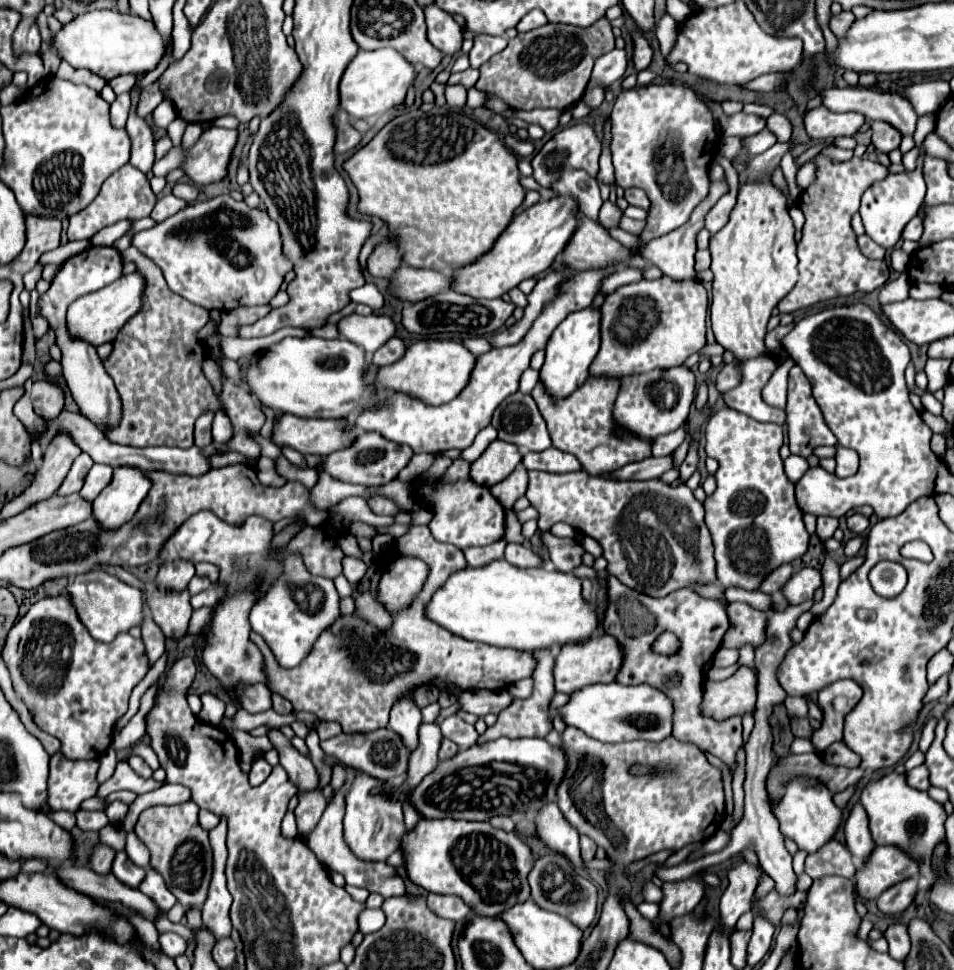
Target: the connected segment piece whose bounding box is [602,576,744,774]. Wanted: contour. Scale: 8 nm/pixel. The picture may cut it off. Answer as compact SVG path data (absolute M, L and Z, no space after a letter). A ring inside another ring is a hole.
M610 576L610 580L608 580L608 598L610 598L610 606L606 610L602 626L604 626L606 634L612 634L626 648L626 664L622 664L622 672L618 674L618 682L622 682L622 684L642 684L642 682L658 684L658 688L662 688L674 700L674 704L680 704L674 712L672 734L678 740L696 744L700 750L712 752L714 756L718 756L726 764L730 774L734 774L736 766L738 766L736 754L744 744L744 740L742 740L742 718L736 714L736 716L730 716L730 718L724 718L724 720L716 720L716 718L706 716L702 712L704 680L706 680L704 666L714 660L718 648L722 646L724 634L728 630L728 616L726 616L724 606L716 600L706 600L706 598L698 596L694 590L676 590L676 592L670 592L670 596L664 596L664 598L650 598L646 594L630 590L622 582L618 582L614 576ZM636 602L646 606L654 614L656 626L648 634L630 638L630 636L624 634L624 628L628 628L628 632L638 632L642 628L636 622ZM664 630L670 630L670 632L680 636L682 648L678 650L676 656L660 656L660 654L654 654L650 650L650 644L654 642L654 638ZM674 676L680 676L678 684L672 682Z

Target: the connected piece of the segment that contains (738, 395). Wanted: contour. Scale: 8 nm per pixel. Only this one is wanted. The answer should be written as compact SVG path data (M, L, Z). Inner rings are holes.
M764 354L742 364L742 384L724 392L724 402L758 422L772 422L778 426L786 424L786 412L768 406L762 400L762 388L766 380L776 372L778 358L774 354Z

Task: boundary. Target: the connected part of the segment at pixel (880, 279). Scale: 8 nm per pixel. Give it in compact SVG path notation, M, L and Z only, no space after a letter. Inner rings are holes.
M818 158L818 178L816 182L806 188L800 196L800 210L804 212L806 224L802 228L802 240L798 242L798 270L800 270L800 278L796 282L796 286L778 302L778 310L780 314L788 314L806 306L812 306L816 302L824 302L830 298L838 298L838 296L850 296L854 292L872 292L880 286L884 286L884 282L888 280L886 276L886 262L884 260L870 260L866 258L858 244L856 244L856 234L850 226L850 218L854 212L858 212L860 208L860 198L866 192L866 188L870 184L874 184L874 180L882 180L886 178L886 166L882 166L876 160L868 160L868 158L852 158L848 162L830 162L826 158Z

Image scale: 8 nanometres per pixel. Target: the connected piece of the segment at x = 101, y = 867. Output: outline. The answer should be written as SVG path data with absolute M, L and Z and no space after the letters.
M100 844L100 846L94 850L92 858L90 858L90 866L94 868L94 872L102 872L102 874L110 872L110 864L112 864L112 860L114 860L114 854L116 854L116 852L114 852L112 848Z

